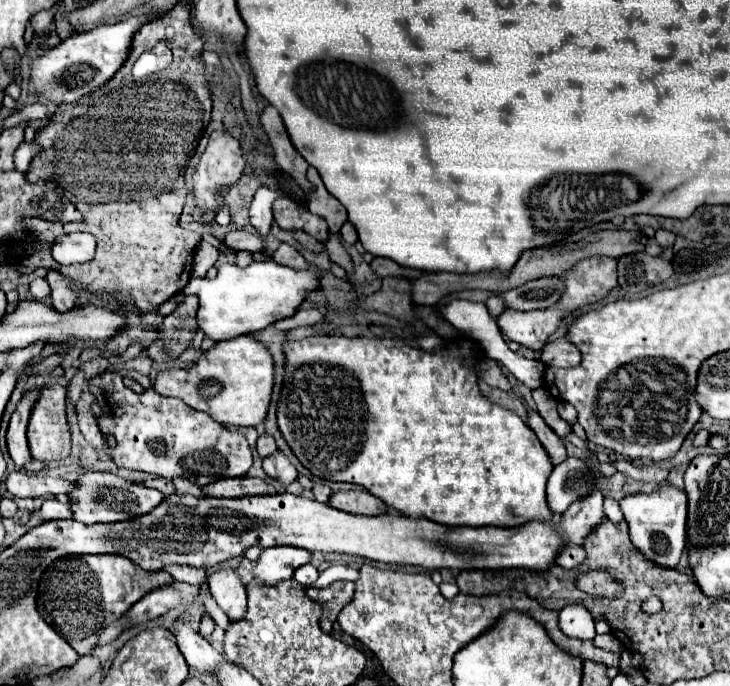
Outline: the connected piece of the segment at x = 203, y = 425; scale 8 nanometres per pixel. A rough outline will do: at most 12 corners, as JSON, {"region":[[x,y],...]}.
{"region":[[116,372],[88,390],[118,468],[198,486],[246,476],[240,432]]}

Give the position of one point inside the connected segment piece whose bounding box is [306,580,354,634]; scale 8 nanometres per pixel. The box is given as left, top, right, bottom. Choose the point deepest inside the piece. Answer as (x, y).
(333, 598)

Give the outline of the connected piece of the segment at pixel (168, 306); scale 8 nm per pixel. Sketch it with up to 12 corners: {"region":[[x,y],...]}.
{"region":[[183,292],[173,296],[157,309],[163,316],[169,315],[183,301]]}

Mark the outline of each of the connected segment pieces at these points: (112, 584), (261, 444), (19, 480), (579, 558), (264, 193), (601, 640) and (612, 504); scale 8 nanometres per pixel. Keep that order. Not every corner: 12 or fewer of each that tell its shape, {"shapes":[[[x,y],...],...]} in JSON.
{"shapes":[[[122,556],[56,560],[38,610],[80,654],[174,584]],[[268,434],[258,438],[256,450],[260,458],[274,454],[276,444]],[[14,470],[6,490],[16,498],[44,498],[72,492],[74,482],[30,476]],[[562,544],[556,564],[572,570],[584,562],[584,548]],[[260,186],[250,206],[250,224],[270,234],[272,202],[278,190]],[[595,636],[596,648],[612,650],[614,654],[622,652],[622,644],[612,636]],[[604,498],[604,513],[612,522],[624,520],[618,502]]]}

